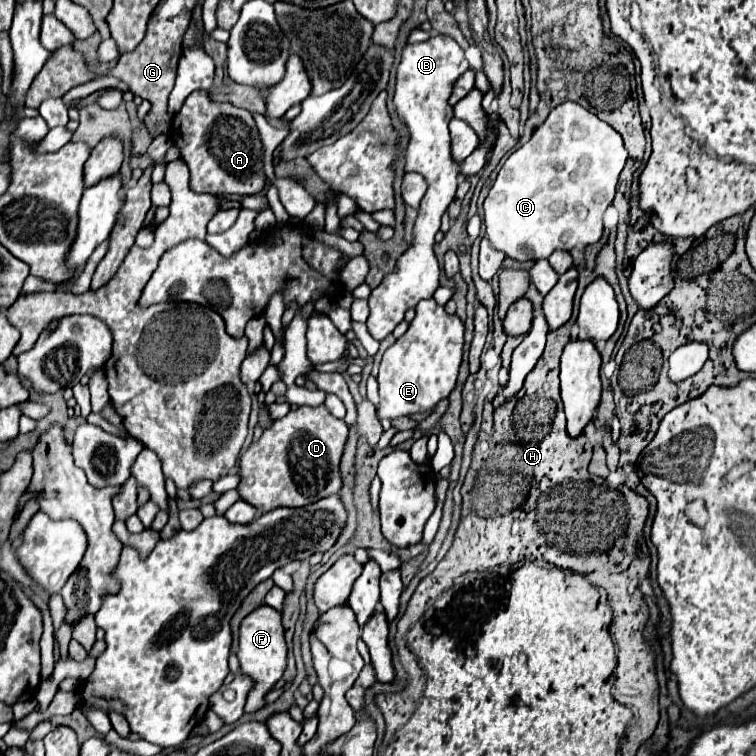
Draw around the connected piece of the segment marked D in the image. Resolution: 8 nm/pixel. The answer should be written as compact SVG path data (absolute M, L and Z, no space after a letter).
M300 406L276 420L262 438L242 454L240 458L240 498L264 512L278 506L300 508L342 488L340 480L340 456L348 436L344 420L332 416L324 406Z

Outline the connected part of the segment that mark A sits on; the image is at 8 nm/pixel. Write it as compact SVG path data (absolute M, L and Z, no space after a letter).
M196 90L192 92L182 110L172 118L172 140L180 148L182 160L190 168L190 188L194 192L208 192L208 194L256 194L264 188L266 176L262 174L262 142L258 136L258 128L252 120L252 114L244 108L238 108L230 102L214 102L210 100L208 92Z

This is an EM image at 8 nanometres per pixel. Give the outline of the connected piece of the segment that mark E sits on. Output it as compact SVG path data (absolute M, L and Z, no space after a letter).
M432 298L416 306L416 318L402 338L398 338L382 356L378 384L380 404L378 420L396 420L412 414L430 412L438 400L446 398L458 376L464 346L464 324L458 316L450 316Z

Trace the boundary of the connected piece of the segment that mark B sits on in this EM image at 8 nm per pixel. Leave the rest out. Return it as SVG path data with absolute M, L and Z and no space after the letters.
M437 35L433 36L428 42L422 44L408 44L402 50L402 60L398 64L396 70L396 92L394 92L394 106L396 106L396 114L398 118L406 124L408 132L410 132L410 142L406 146L406 172L418 172L426 178L428 182L428 190L420 202L418 208L418 218L414 224L414 234L412 234L412 244L406 250L406 254L402 254L402 258L398 258L394 272L386 274L386 278L380 282L380 286L376 286L368 298L368 306L370 306L370 316L366 320L366 326L370 330L370 334L376 340L384 340L388 334L392 334L392 330L404 320L404 314L408 308L414 308L420 300L430 298L436 288L440 286L440 264L436 260L434 254L434 236L440 230L440 218L446 212L448 204L454 200L456 194L456 186L458 186L458 176L460 176L460 166L452 160L450 154L450 134L448 134L448 122L452 120L452 106L448 104L450 92L452 92L452 84L468 70L468 60L464 58L464 50L456 44L454 38L450 36Z

